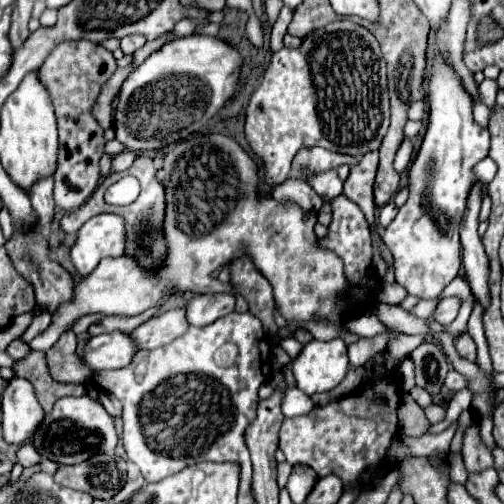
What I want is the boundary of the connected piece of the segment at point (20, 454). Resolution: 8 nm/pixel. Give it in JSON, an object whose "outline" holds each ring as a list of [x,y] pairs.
{"outline":[[[26,443],[19,447],[17,451],[17,462],[22,466],[33,466],[41,461],[41,455],[30,444]]]}

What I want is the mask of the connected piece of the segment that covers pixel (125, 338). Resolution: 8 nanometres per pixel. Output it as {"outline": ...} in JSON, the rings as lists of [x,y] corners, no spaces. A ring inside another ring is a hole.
{"outline":[[[108,333],[90,337],[80,359],[92,371],[102,369],[120,369],[126,367],[136,353],[136,345],[132,345],[130,335],[126,333]]]}

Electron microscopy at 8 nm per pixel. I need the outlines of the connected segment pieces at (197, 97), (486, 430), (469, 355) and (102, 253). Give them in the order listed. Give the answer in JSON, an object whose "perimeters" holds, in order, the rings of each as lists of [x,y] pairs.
{"perimeters":[[[[190,35],[162,45],[128,75],[112,101],[116,139],[128,151],[140,153],[164,149],[202,131],[234,95],[240,65],[240,53],[216,37]]],[[[486,415],[482,421],[480,421],[480,425],[482,425],[482,439],[484,439],[484,443],[488,445],[488,449],[492,449],[494,447],[494,437],[492,437],[492,415]]],[[[464,331],[464,333],[460,333],[460,335],[456,337],[456,349],[458,349],[458,353],[460,353],[464,359],[476,361],[476,343],[474,343],[474,339],[468,335],[468,331]]],[[[100,213],[78,229],[78,239],[70,249],[70,259],[80,277],[90,275],[104,257],[124,253],[124,219],[112,213]]]]}

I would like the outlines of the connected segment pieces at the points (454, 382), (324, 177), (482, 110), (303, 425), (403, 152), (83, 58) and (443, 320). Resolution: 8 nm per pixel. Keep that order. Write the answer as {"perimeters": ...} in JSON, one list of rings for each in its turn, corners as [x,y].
{"perimeters":[[[[450,371],[448,373],[448,377],[446,377],[446,381],[444,381],[444,385],[448,387],[448,389],[454,389],[454,391],[460,391],[460,389],[464,389],[464,387],[468,387],[468,379],[462,375],[462,373],[458,373],[458,371]]],[[[328,171],[328,173],[320,173],[316,177],[312,177],[312,181],[308,181],[308,185],[324,199],[324,201],[332,201],[342,193],[342,181],[338,177],[336,171]]],[[[476,103],[473,109],[474,120],[479,125],[482,125],[482,127],[488,127],[488,119],[491,112],[491,108],[487,107],[483,103]]],[[[390,381],[368,383],[360,393],[352,393],[324,407],[314,407],[310,415],[286,419],[280,429],[280,449],[284,451],[286,461],[290,465],[308,465],[316,471],[318,477],[338,475],[344,481],[344,489],[348,489],[356,483],[356,479],[364,469],[380,465],[382,461],[388,459],[388,447],[398,431],[398,417],[396,417],[398,405],[400,405],[400,393],[396,383]]],[[[404,139],[402,141],[402,145],[400,145],[400,149],[398,149],[398,153],[396,153],[396,159],[394,159],[394,169],[398,171],[398,173],[402,173],[408,165],[410,165],[410,161],[412,161],[412,141],[410,139]]],[[[64,41],[56,45],[52,55],[44,61],[40,77],[50,91],[56,119],[58,119],[58,167],[54,173],[54,201],[62,211],[78,209],[96,189],[100,179],[98,161],[104,155],[104,129],[92,117],[92,101],[100,93],[102,85],[116,71],[114,55],[98,43],[92,41]]],[[[444,297],[440,301],[440,305],[436,307],[436,315],[434,315],[436,323],[440,323],[442,327],[448,329],[448,325],[456,319],[458,309],[460,309],[460,301],[456,301],[454,297]]]]}

